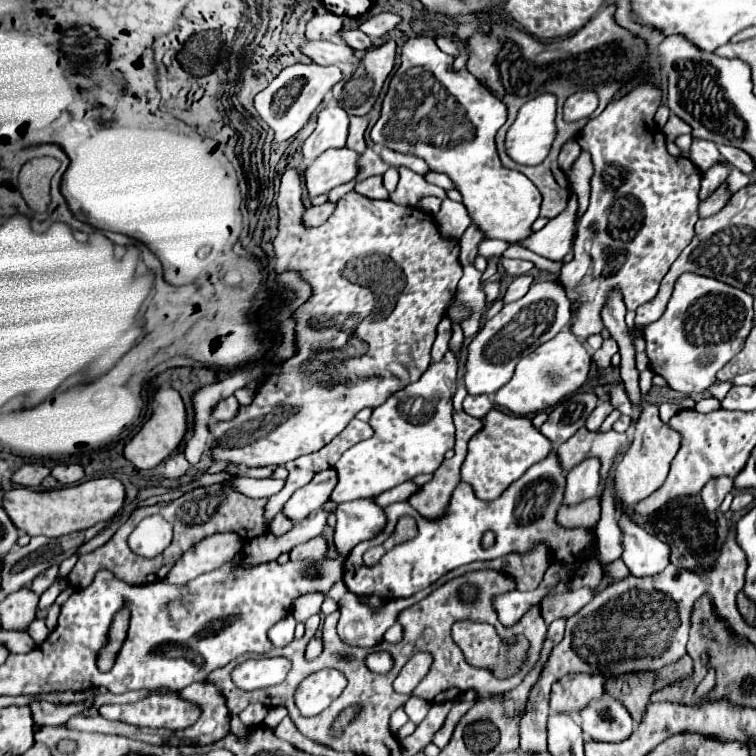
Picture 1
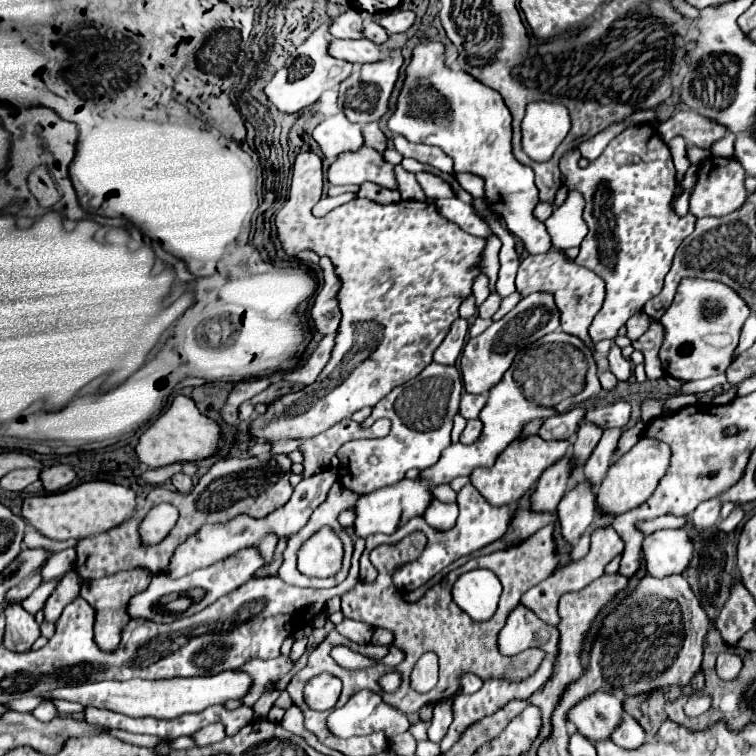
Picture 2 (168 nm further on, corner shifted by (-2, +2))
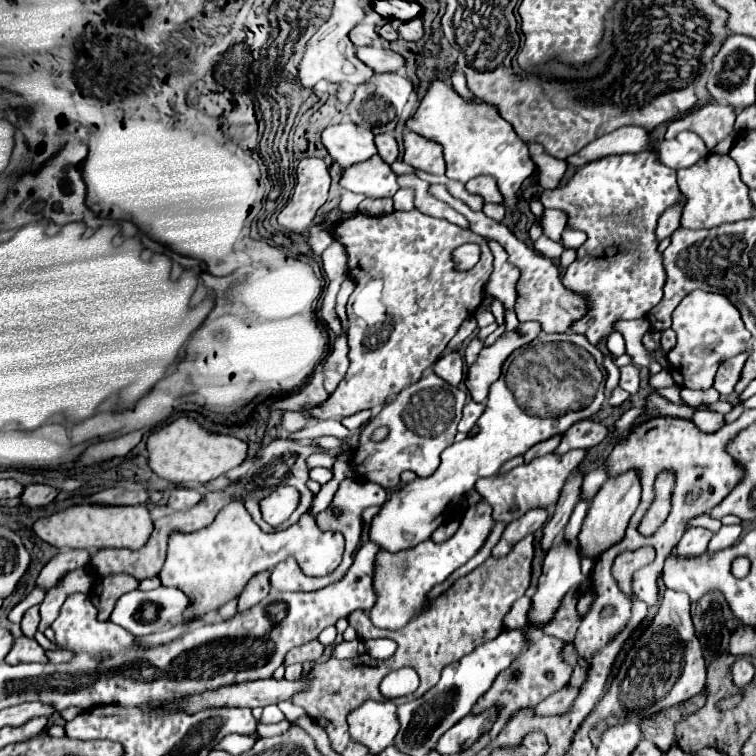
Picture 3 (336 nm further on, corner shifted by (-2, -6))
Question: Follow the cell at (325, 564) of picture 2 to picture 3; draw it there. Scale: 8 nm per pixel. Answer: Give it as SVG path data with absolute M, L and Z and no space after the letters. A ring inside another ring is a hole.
M231 502L207 528L191 534L179 530L171 532L167 560L159 572L159 578L163 586L183 590L193 602L191 614L201 616L221 608L233 596L239 596L253 574L269 570L289 556L295 556L297 564L307 576L327 576L341 564L344 545L341 533L321 532L317 528L311 510L307 510L297 524L281 532L263 532L245 510L244 502Z

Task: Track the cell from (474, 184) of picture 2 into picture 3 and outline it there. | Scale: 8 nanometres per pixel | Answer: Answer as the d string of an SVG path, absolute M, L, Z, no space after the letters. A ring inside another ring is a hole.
M477 176L465 184L467 192L481 196L485 202L495 202L503 204L503 196L499 194L499 188L491 176Z

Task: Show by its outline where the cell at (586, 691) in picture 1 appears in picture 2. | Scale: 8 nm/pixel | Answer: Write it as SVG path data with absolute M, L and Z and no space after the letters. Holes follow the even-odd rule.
M595 692L595 696L589 696L587 700L579 702L569 712L569 722L577 726L577 730L587 736L591 742L611 740L611 734L621 722L623 704L615 694L607 692Z

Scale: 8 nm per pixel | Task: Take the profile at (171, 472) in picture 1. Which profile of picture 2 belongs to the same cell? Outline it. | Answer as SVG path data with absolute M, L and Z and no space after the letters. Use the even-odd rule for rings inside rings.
M175 474L173 478L171 478L171 484L175 486L175 490L179 492L179 494L189 494L191 490L193 490L193 482L191 482L191 478L187 476L187 474Z

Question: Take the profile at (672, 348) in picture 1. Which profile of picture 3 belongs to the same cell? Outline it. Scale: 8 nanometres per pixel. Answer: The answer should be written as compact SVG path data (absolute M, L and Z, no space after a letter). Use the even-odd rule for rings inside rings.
M693 290L673 312L673 326L677 334L677 346L667 352L669 372L677 386L681 388L711 388L717 366L743 350L747 350L751 334L747 332L739 310L727 300L727 296Z

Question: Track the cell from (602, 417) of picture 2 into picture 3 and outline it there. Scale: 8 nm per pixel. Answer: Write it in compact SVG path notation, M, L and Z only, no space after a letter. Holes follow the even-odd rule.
M595 418L581 420L579 424L573 424L563 434L563 440L561 440L561 444L559 444L559 448L555 452L563 454L563 452L569 452L573 448L589 450L593 446L599 446L609 434L611 434L611 428L605 426L605 424L601 424L599 420L595 420Z

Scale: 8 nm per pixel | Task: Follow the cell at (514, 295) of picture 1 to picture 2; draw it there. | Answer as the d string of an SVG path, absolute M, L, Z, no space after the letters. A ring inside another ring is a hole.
M515 292L515 294L511 294L511 296L507 296L507 298L501 302L501 308L493 314L493 320L501 320L509 310L513 310L513 308L515 308L515 304L519 302L519 298L521 298L521 296L519 296L517 292Z

